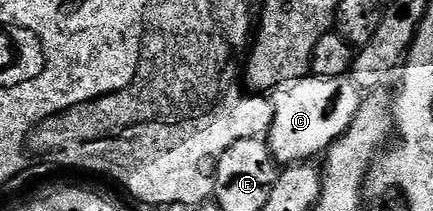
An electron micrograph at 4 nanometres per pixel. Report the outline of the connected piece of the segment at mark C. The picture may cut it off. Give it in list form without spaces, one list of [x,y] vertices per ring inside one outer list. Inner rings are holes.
[[[305,76],[291,83],[280,96],[280,103],[274,106],[274,120],[268,129],[266,141],[277,163],[284,168],[311,163],[316,157],[319,159],[334,145],[337,138],[341,138],[352,127],[362,101],[358,84],[348,76]]]

